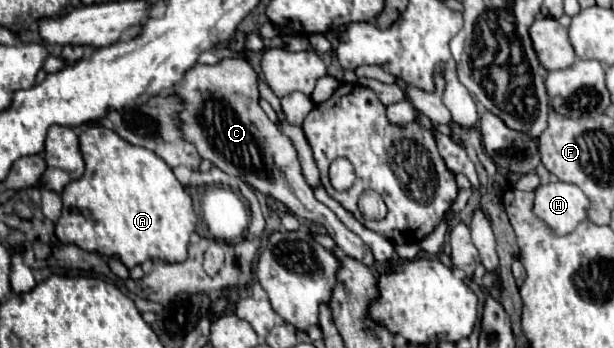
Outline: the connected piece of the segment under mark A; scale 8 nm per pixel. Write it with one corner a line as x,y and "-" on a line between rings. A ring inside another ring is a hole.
98,123
80,135
80,153
86,171
62,193
64,209
56,223
56,237
84,251
118,257
128,269
146,259
182,263
188,257
190,233
196,229
196,213
172,169
150,149
130,145
-
74,211
80,215
78,227
72,227

